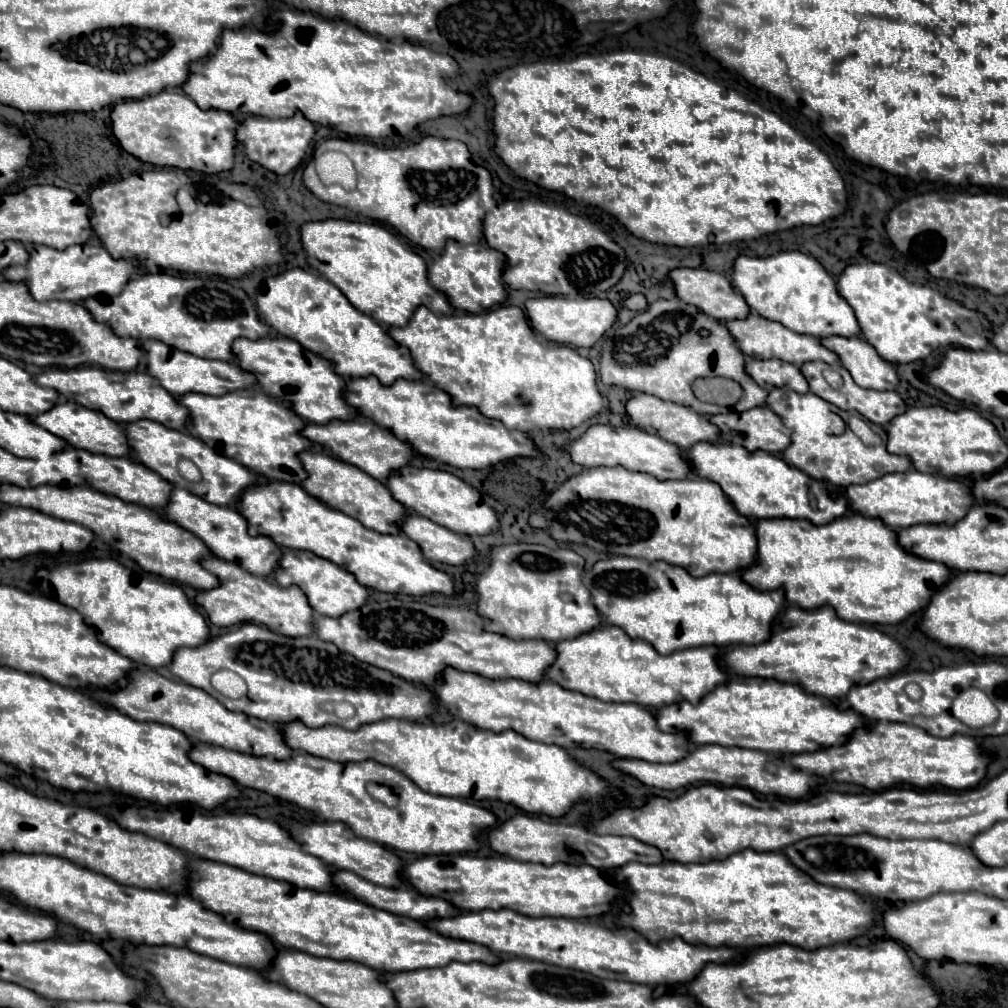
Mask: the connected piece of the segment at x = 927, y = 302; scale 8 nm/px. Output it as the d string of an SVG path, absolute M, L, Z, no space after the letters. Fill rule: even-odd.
M868 262L848 266L838 278L838 290L854 308L866 342L888 362L910 364L948 346L974 352L990 346L990 322L986 314L970 310L962 302L958 306L956 300L942 296L930 286L908 282L902 274L884 264Z

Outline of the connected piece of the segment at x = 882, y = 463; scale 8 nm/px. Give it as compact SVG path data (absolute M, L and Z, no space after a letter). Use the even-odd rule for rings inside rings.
M774 388L768 394L768 408L772 408L784 420L784 424L794 430L792 444L782 454L782 458L788 464L800 468L802 472L806 472L812 478L826 480L826 482L830 482L832 486L838 486L838 488L852 486L852 484L866 484L866 482L876 480L876 478L880 478L884 474L890 474L890 472L906 472L912 466L908 456L890 454L886 450L886 444L864 446L862 440L850 428L846 428L846 432L840 434L840 436L826 436L826 432L820 432L822 404L826 404L828 410L840 414L844 420L850 418L848 412L832 406L830 402L818 398L812 392L810 394L798 394L794 390Z

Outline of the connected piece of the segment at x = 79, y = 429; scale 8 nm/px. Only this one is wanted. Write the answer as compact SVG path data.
M60 402L52 410L34 418L34 422L38 426L46 428L48 432L64 438L74 448L82 448L82 450L88 450L88 452L94 452L94 454L106 454L106 456L114 456L114 458L122 458L122 456L132 454L132 448L128 444L128 438L126 438L122 424L106 418L98 410L80 406L76 402Z

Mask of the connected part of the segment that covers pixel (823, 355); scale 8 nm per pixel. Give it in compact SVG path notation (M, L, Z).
M752 312L744 320L732 320L732 322L724 322L724 324L732 332L732 336L736 338L740 350L746 356L750 356L750 358L756 358L756 360L780 358L780 360L796 364L796 366L802 366L802 364L812 362L812 360L822 360L822 362L828 362L828 364L836 364L838 362L838 354L834 354L832 350L828 350L826 346L822 346L820 338L796 334L796 332L788 330L786 326L782 326L780 322L772 322L768 318L762 318L758 312Z

